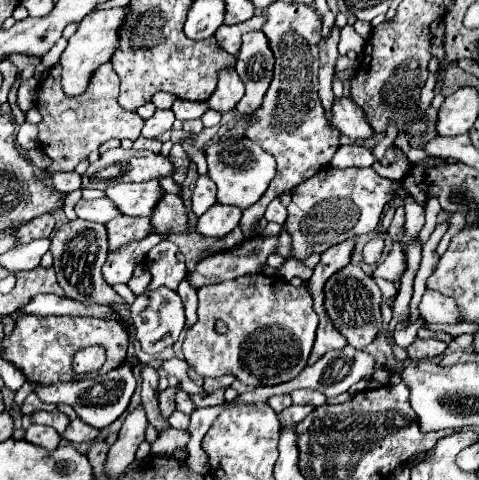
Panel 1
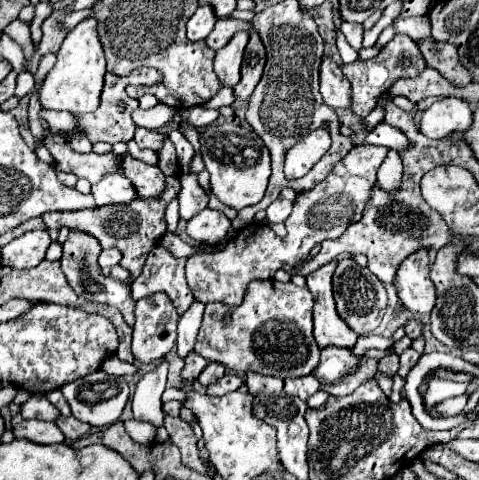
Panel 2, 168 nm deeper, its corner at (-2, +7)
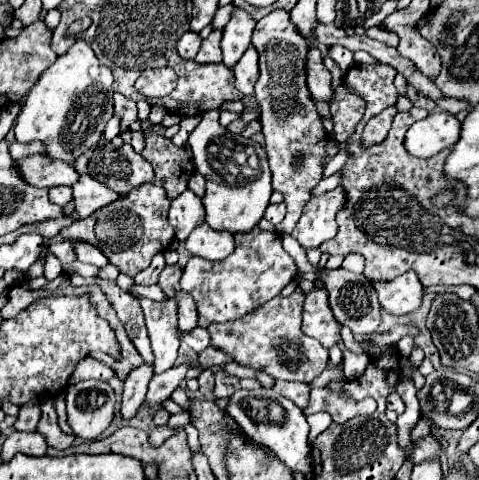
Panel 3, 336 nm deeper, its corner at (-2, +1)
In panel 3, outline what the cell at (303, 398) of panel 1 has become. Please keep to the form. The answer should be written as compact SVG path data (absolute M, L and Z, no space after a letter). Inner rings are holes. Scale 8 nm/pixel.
M276 381L274 391L292 399L300 409L308 405L310 399L310 385L308 383L296 383L296 381Z

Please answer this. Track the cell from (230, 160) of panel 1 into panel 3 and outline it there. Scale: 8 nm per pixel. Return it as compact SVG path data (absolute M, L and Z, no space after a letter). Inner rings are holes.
M220 109L206 111L198 127L190 133L188 145L194 155L194 167L206 177L206 195L202 197L206 209L206 223L218 231L250 231L262 219L270 195L270 167L266 151L254 139L234 135L218 123Z

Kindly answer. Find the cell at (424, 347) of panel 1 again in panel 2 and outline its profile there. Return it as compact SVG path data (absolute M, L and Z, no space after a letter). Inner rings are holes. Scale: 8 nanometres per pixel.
M412 347L406 349L406 351L400 355L400 369L398 369L398 375L400 375L402 379L406 379L406 375L410 373L410 369L416 365L414 359L416 359L416 353L414 353Z

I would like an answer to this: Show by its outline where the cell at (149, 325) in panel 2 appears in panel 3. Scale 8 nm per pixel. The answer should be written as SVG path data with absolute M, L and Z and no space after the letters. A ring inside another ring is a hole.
M142 363L140 367L136 367L126 377L126 381L124 381L124 393L122 393L122 407L120 407L120 413L126 419L132 417L138 411L138 407L142 405L152 375L154 375L154 365Z

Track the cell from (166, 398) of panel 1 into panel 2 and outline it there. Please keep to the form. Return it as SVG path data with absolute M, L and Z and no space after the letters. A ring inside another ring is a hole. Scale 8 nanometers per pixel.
M190 353L186 359L184 359L184 369L182 369L182 379L188 381L188 379L196 379L198 373L202 373L202 369L210 363L208 359L200 357L198 353Z

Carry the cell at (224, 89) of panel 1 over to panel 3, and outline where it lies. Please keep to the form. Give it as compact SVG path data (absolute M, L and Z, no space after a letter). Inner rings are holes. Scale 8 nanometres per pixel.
M236 9L230 23L224 27L224 37L222 37L222 53L224 53L224 65L234 67L244 51L250 47L250 35L254 31L256 21L248 17L246 11Z

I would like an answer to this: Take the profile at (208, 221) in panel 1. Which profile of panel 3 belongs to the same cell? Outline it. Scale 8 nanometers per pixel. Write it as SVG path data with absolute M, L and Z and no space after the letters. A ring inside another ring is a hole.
M202 223L188 235L186 249L208 261L220 261L234 251L234 235L228 231L216 231L208 223Z

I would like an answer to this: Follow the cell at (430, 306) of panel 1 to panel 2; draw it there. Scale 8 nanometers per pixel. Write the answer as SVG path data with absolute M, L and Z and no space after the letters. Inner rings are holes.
M420 249L402 261L396 275L396 295L408 311L430 315L436 301L436 289L430 281L426 249Z

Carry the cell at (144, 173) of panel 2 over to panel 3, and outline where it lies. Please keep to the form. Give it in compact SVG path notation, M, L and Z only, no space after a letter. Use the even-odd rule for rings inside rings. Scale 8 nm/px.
M112 143L96 149L90 155L88 175L108 183L108 187L120 195L154 181L152 165L128 143L124 143L120 149L116 149Z

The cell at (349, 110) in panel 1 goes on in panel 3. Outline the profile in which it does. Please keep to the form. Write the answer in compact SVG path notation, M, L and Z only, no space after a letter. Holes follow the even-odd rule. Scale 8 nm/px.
M312 47L308 55L308 89L312 91L314 99L324 101L324 103L330 103L334 97L330 71L324 67L322 53L316 47Z

